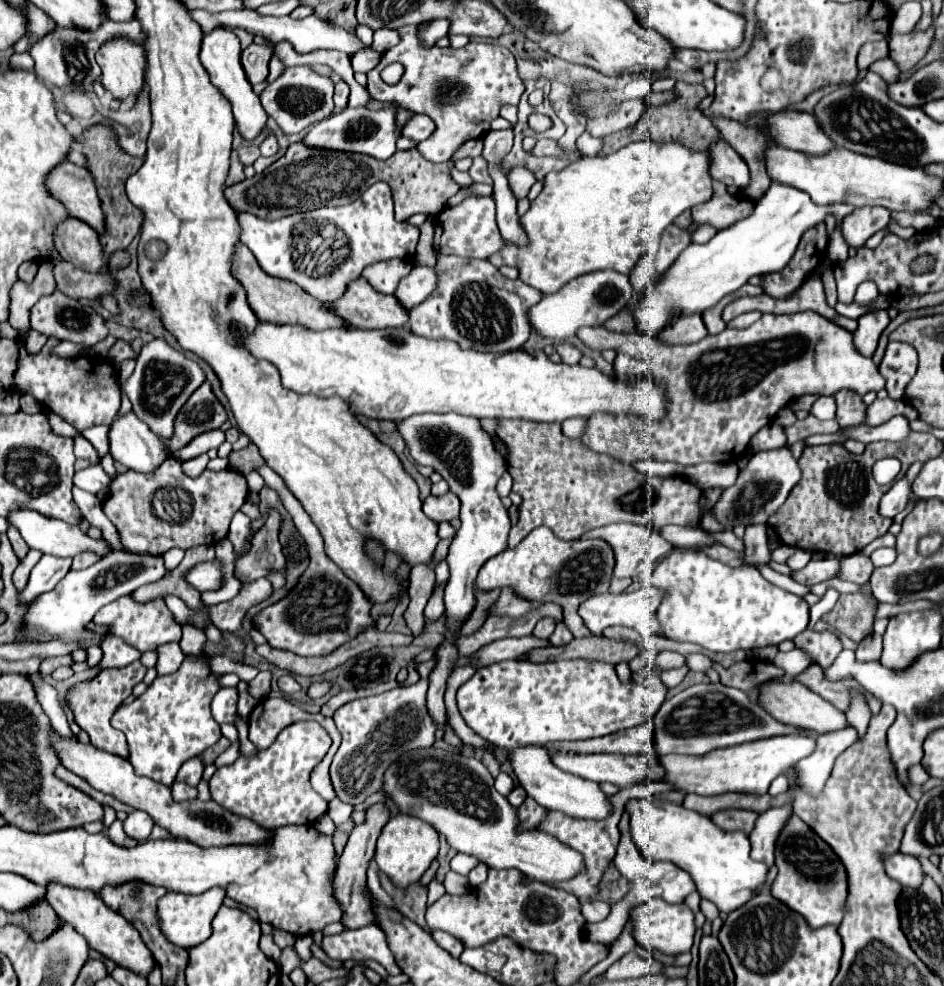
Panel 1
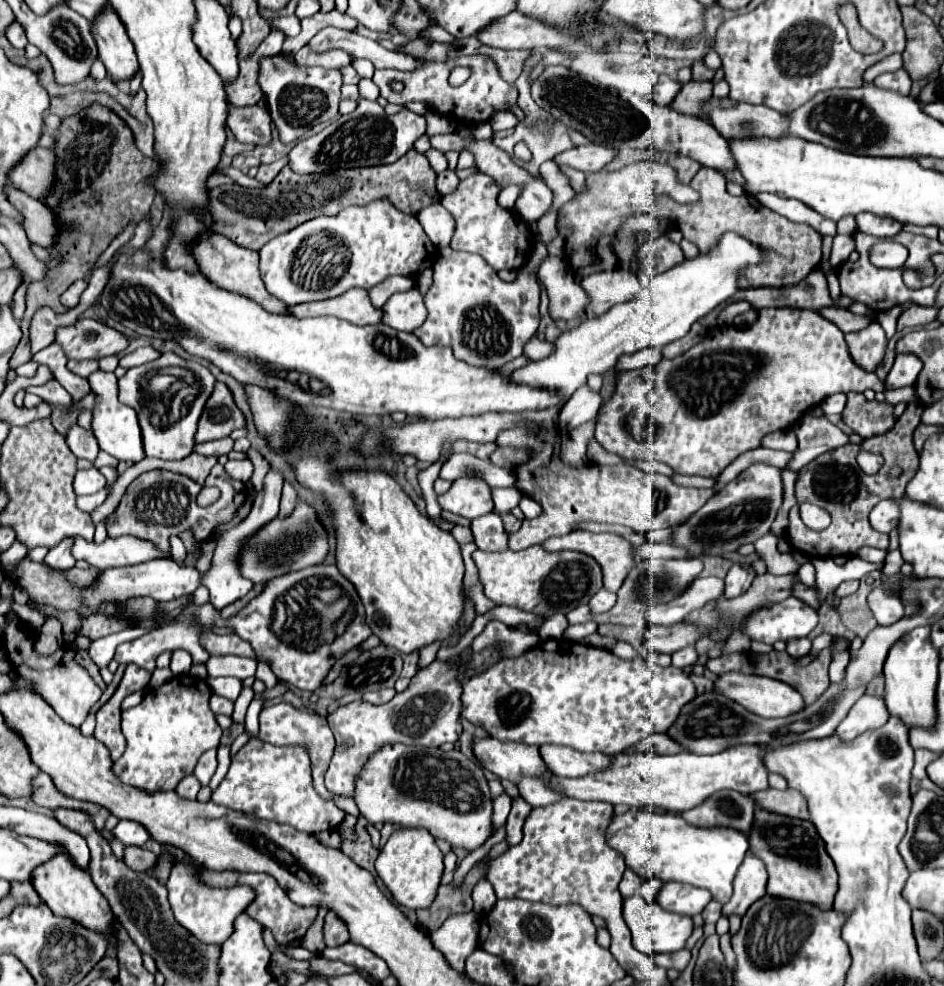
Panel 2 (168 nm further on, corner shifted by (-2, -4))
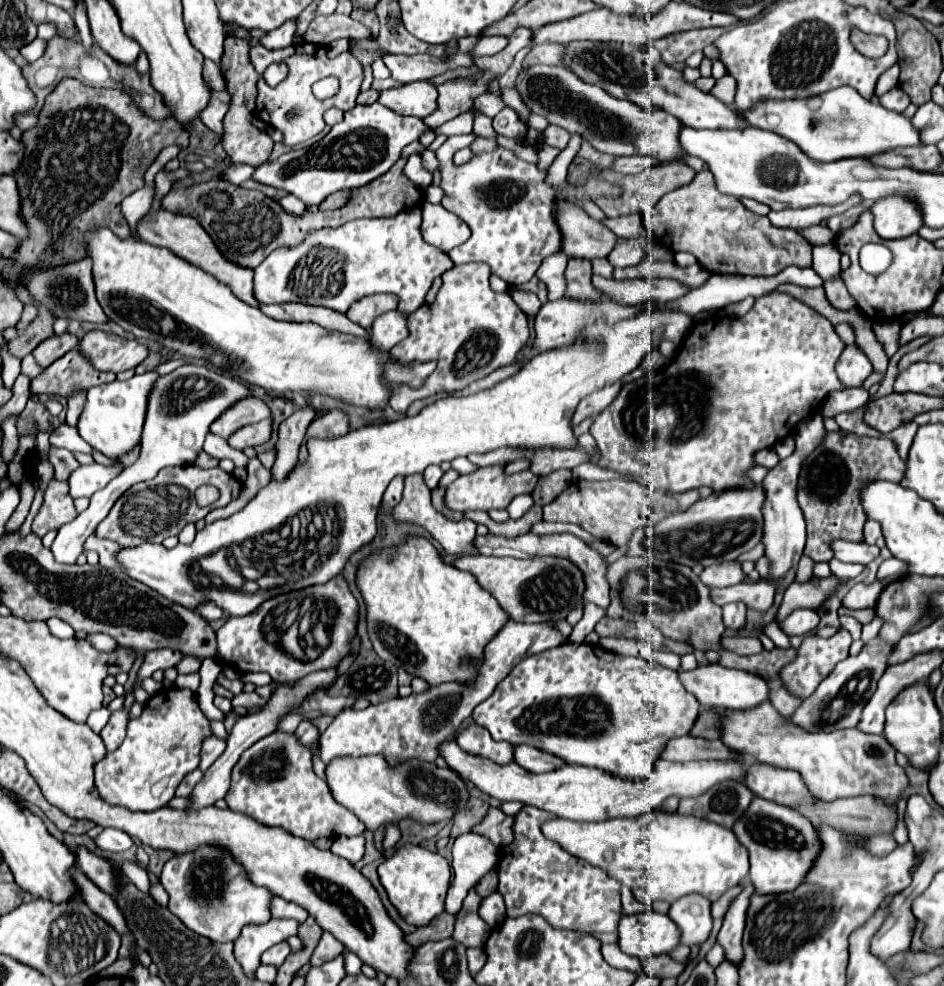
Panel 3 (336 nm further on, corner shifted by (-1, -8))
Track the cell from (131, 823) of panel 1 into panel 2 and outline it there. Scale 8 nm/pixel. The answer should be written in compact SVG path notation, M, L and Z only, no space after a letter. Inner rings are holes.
M120 820L112 832L118 836L118 840L124 846L144 846L150 840L150 834L146 832L146 828L132 820Z

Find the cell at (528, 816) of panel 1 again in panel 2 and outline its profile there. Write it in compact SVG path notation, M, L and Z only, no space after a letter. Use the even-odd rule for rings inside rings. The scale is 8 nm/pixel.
M514 798L512 810L506 820L506 840L510 846L522 842L522 828L524 828L524 822L526 822L526 816L530 814L530 810L532 810L532 806L526 804L522 798Z

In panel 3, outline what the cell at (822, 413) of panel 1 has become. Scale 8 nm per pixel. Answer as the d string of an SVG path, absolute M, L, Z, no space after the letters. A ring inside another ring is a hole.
M859 386L859 388L847 388L841 392L829 392L829 396L821 404L823 416L837 416L841 412L853 412L867 404L869 392Z

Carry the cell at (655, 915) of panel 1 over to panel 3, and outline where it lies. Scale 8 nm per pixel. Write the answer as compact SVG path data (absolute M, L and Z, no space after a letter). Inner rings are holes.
M655 910L623 916L617 944L625 954L641 960L667 954L679 944L679 928L667 914Z

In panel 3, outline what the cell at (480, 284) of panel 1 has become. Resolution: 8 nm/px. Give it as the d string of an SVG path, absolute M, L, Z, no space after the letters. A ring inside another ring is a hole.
M463 264L463 266L455 266L449 272L443 274L443 286L435 298L433 304L423 304L417 312L413 312L407 318L409 324L409 336L405 340L401 340L401 344L393 346L389 350L389 358L409 366L411 362L437 362L437 368L433 374L427 376L425 384L421 384L421 388L409 388L405 384L399 386L391 386L385 384L387 388L391 388L391 408L399 414L405 414L405 410L409 408L411 402L433 396L437 392L453 392L453 390L461 390L467 388L471 382L489 376L493 370L507 366L515 360L517 352L527 344L529 340L529 328L527 328L527 316L521 312L521 308L513 302L513 298L505 292L505 294L497 294L489 288L489 266L487 264Z

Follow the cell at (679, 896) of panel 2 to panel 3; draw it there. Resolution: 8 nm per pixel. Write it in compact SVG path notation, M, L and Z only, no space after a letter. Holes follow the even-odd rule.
M689 894L671 904L669 918L677 924L681 932L681 944L701 946L713 928L711 922L711 902L703 896Z

